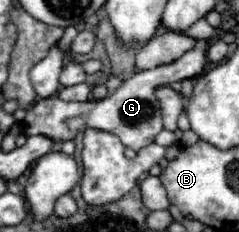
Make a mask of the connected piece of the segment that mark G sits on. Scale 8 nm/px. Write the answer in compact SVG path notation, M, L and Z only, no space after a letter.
M198 39L194 49L184 53L180 59L168 65L154 67L150 71L138 71L130 79L126 79L114 95L100 99L100 101L84 101L84 103L74 103L74 101L62 101L56 95L46 97L42 101L36 101L30 109L26 109L26 117L22 121L22 133L24 135L48 135L54 141L66 141L74 139L80 129L94 127L102 131L112 131L120 137L120 141L130 147L132 151L138 151L152 143L156 135L162 129L162 117L160 109L152 109L152 91L162 85L170 85L176 81L182 81L186 77L196 77L204 71L206 65L206 49L210 41Z

